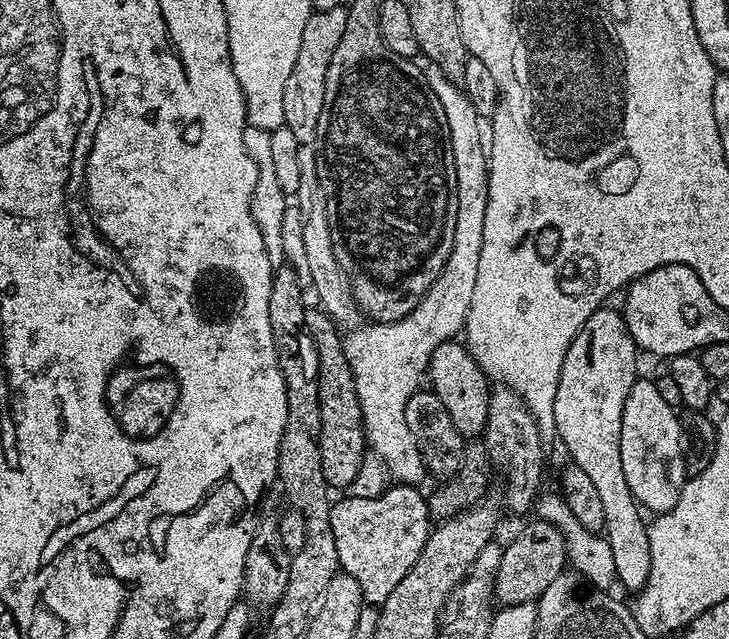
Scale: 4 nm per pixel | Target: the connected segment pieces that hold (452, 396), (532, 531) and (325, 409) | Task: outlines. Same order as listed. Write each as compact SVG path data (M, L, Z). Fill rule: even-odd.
M447 340L434 354L428 363L427 379L432 379L430 390L442 398L442 406L446 406L454 426L466 438L476 438L488 425L488 411L490 410L490 381L478 362L470 355L467 347L456 340Z
M536 518L533 521L533 524L528 524L521 530L520 536L514 537L509 544L505 543L503 545L504 553L502 554L502 562L496 571L496 586L494 589L495 599L501 605L531 604L539 601L540 595L546 590L546 586L550 586L550 582L554 582L554 578L558 578L566 571L568 551L564 545L562 534L558 530L554 530L554 526L550 526L545 520Z
M317 307L305 311L304 330L318 350L322 478L326 478L329 489L346 490L358 475L366 451L362 406L358 402L358 390L354 390L354 374L350 370L350 362L346 362L341 329L323 310Z

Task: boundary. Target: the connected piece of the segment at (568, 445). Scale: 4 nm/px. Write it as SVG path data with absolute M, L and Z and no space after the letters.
M597 307L596 311L589 315L582 330L578 330L574 342L570 342L570 350L566 350L562 374L558 378L558 394L554 394L554 422L559 443L564 443L564 448L568 451L567 459L580 466L583 473L591 479L599 501L602 502L602 528L606 533L610 551L614 553L614 570L619 587L629 588L629 593L635 594L643 588L650 574L650 538L645 531L645 521L640 521L642 509L626 486L626 474L622 474L622 410L630 394L630 386L634 386L638 378L638 349L632 341L623 315L617 309L615 312L608 307Z

